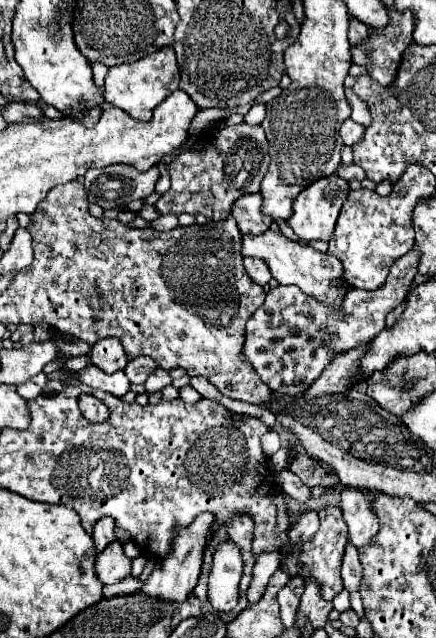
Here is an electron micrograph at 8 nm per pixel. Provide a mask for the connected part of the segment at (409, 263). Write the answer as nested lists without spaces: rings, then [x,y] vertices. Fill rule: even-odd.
[[[413,251],[405,253],[393,263],[381,289],[351,289],[345,293],[341,307],[317,301],[295,285],[277,285],[267,293],[263,307],[247,323],[245,359],[253,363],[263,383],[277,395],[295,397],[303,393],[335,357],[369,343],[383,331],[387,313],[401,305],[405,293],[411,289],[411,281],[417,275],[415,265],[417,255],[413,255]]]

